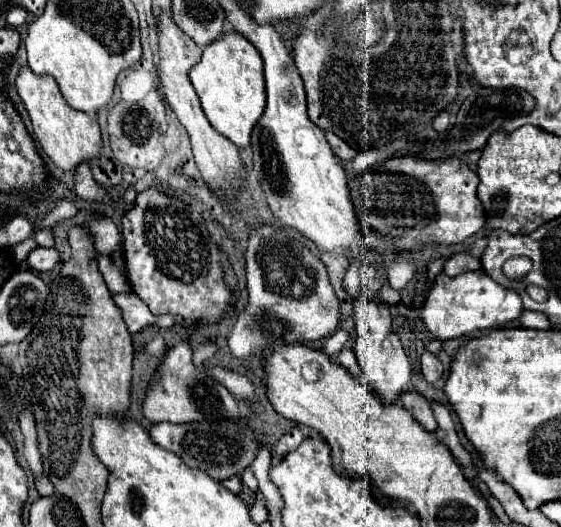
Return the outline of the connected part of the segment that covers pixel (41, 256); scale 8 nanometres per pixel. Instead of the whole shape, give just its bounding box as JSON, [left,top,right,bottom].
[27,248,61,272]

